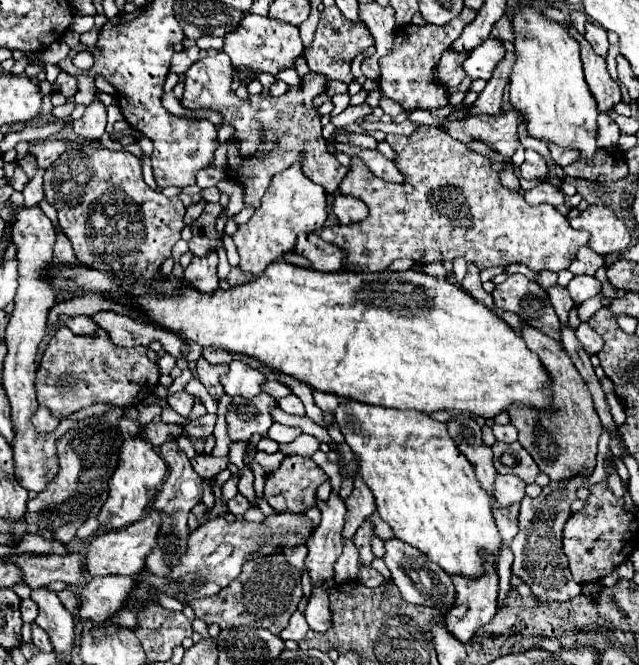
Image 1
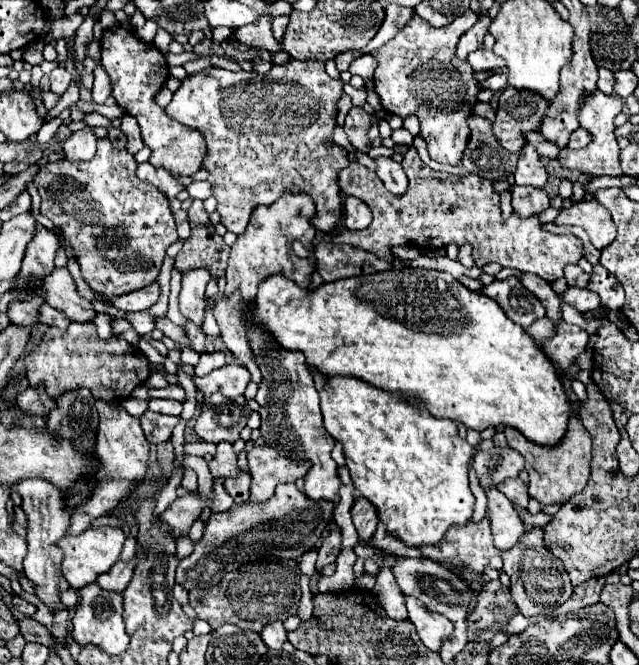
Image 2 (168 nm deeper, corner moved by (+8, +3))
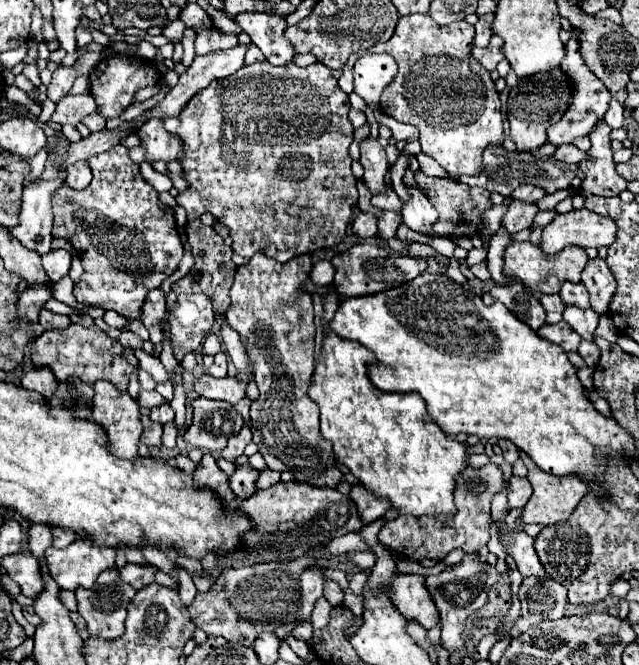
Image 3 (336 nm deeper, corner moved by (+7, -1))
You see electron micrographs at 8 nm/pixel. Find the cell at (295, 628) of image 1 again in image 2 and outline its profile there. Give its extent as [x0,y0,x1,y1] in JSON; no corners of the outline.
[260,621,286,649]

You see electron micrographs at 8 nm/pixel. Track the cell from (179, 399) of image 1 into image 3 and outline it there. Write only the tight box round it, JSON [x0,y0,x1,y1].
[149,403,175,425]

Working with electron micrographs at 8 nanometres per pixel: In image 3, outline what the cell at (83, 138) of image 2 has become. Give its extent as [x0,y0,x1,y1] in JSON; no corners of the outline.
[67,161,91,189]

